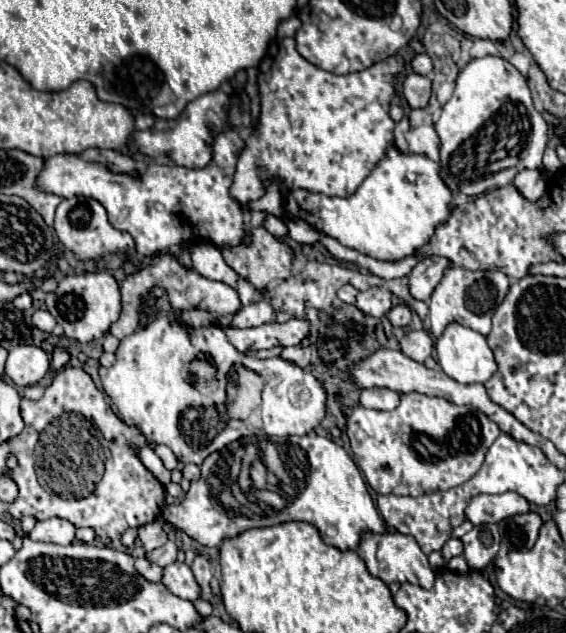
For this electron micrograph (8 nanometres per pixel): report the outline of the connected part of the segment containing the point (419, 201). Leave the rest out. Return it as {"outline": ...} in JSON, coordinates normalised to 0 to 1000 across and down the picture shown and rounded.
{"outline":[[[698,231],[659,265],[648,284],[617,313],[581,313],[542,300],[514,300],[504,310],[507,332],[549,354],[557,363],[599,379],[666,411],[712,411],[758,382],[776,354],[786,354],[797,338],[800,303],[776,278],[776,259],[754,246],[712,243]]]}

